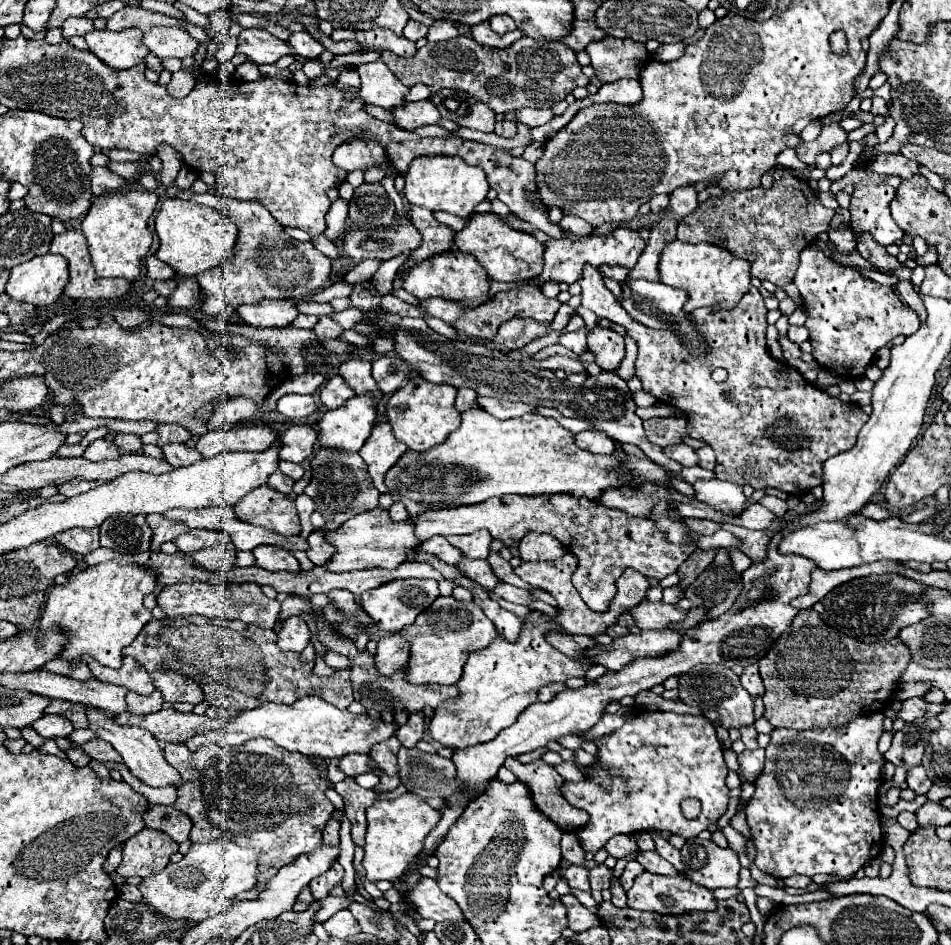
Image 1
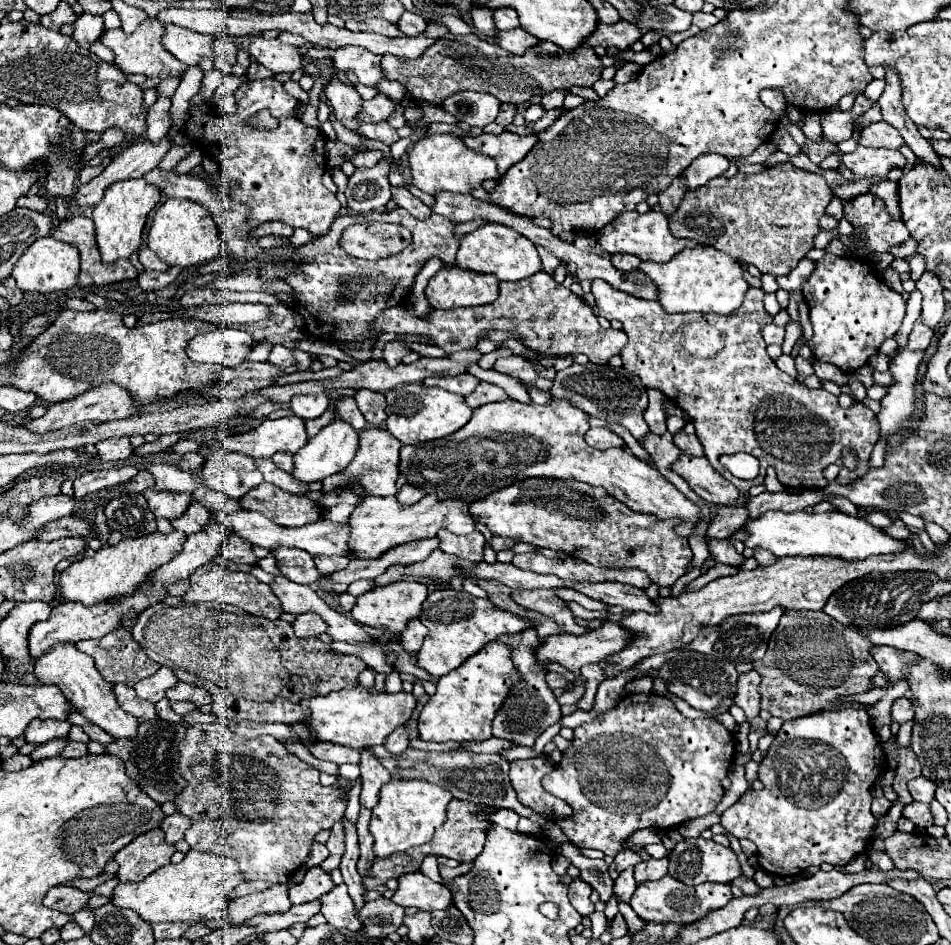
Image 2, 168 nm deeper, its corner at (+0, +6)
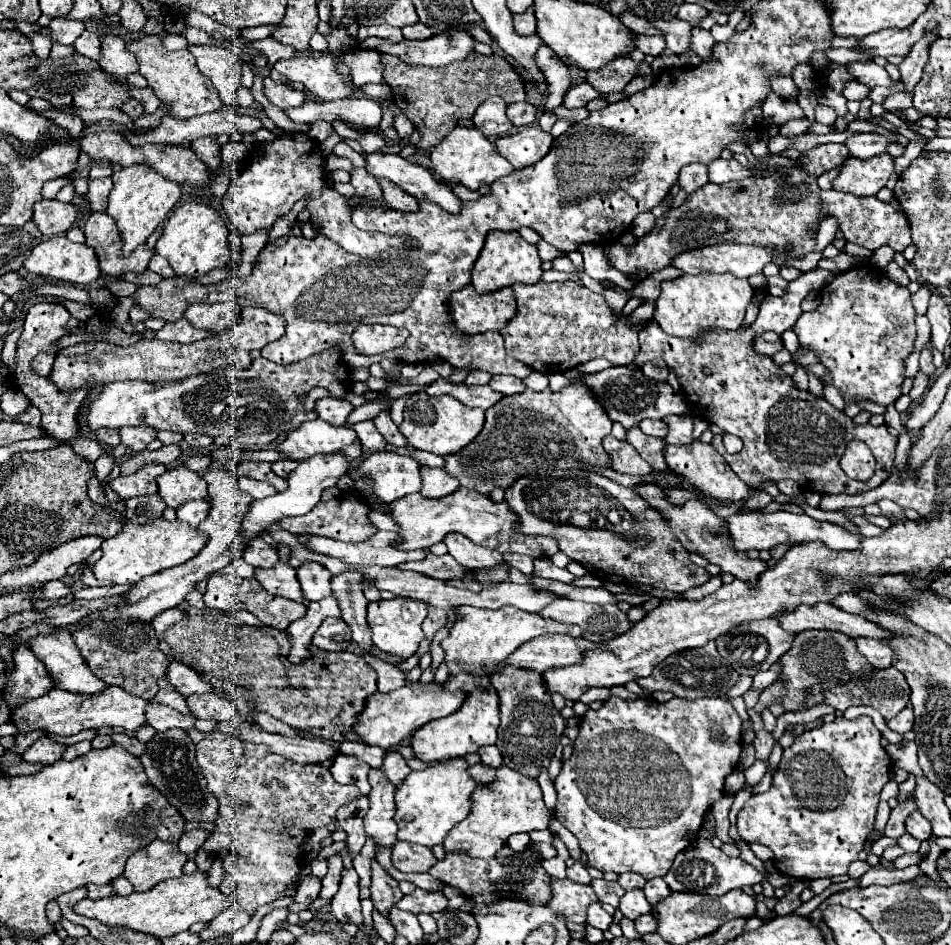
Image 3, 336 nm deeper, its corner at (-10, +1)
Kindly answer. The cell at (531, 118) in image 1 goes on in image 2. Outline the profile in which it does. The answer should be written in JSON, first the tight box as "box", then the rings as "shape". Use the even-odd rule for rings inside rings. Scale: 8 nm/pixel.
{"box":[542,89,568,111],"shape":[[[556,89],[556,91],[546,93],[546,95],[542,97],[542,107],[544,107],[546,111],[550,111],[550,109],[560,109],[562,103],[564,103],[566,93],[568,93],[568,89]]]}

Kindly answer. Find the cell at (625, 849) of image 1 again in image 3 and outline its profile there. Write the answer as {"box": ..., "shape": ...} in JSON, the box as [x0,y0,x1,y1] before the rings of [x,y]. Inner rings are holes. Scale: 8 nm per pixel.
{"box":[618,872,646,890],"shape":[[[626,872],[618,878],[618,884],[624,888],[624,890],[632,890],[632,888],[644,888],[646,884],[646,878],[642,878],[642,874],[632,874],[632,872]]]}

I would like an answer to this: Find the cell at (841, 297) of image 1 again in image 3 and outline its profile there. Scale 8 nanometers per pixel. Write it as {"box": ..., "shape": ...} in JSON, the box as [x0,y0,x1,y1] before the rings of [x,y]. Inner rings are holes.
{"box":[794,264,916,406],"shape":[[[868,264],[860,268],[850,268],[834,278],[828,286],[820,292],[820,304],[816,310],[802,314],[794,324],[794,332],[798,334],[800,346],[814,350],[820,362],[830,370],[830,376],[824,382],[834,384],[846,398],[846,402],[858,400],[872,400],[882,406],[892,404],[900,396],[900,384],[904,382],[902,362],[912,352],[912,342],[916,336],[914,330],[914,306],[908,288],[894,284],[886,274]]]}

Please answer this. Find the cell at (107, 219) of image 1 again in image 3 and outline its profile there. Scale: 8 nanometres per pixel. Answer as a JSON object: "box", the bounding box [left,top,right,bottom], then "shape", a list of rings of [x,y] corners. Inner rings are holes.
{"box":[106,164,182,256],"shape":[[[144,164],[122,168],[120,172],[114,172],[112,182],[114,182],[114,186],[110,192],[106,214],[114,218],[118,230],[120,230],[120,238],[124,242],[122,252],[128,256],[140,244],[144,244],[148,240],[148,236],[154,234],[154,230],[164,222],[164,218],[174,208],[174,204],[178,202],[182,192],[180,192],[180,184],[162,178],[162,174],[154,172],[150,166],[144,166]]]}

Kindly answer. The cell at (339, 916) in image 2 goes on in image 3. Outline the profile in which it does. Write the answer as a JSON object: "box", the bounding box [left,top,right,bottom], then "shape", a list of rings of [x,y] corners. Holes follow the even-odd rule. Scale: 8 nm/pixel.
{"box":[330,868,364,926],"shape":[[[354,868],[342,872],[340,890],[332,898],[330,908],[338,922],[356,924],[356,926],[364,922],[362,908],[360,908],[360,894],[358,894],[358,874]]]}

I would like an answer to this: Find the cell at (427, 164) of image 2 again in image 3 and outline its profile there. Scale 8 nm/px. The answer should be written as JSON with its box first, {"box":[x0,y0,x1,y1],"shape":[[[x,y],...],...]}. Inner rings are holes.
{"box":[430,126,514,190],"shape":[[[456,126],[438,146],[434,146],[434,150],[430,152],[430,162],[432,162],[434,174],[440,180],[444,182],[458,180],[468,190],[478,190],[484,184],[492,184],[494,180],[508,176],[514,170],[510,162],[494,150],[494,144],[486,140],[480,130],[462,128],[462,126]]]}

